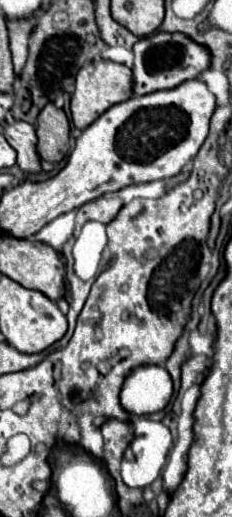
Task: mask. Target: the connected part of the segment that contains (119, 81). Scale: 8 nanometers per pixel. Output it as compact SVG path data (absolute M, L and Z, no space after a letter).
M99 60L99 62L91 62L87 66L81 66L77 72L77 78L75 78L75 92L71 96L73 124L79 130L85 130L105 110L109 110L111 106L115 106L119 102L125 102L127 98L131 98L131 68L117 64L117 62L109 62L109 60Z

